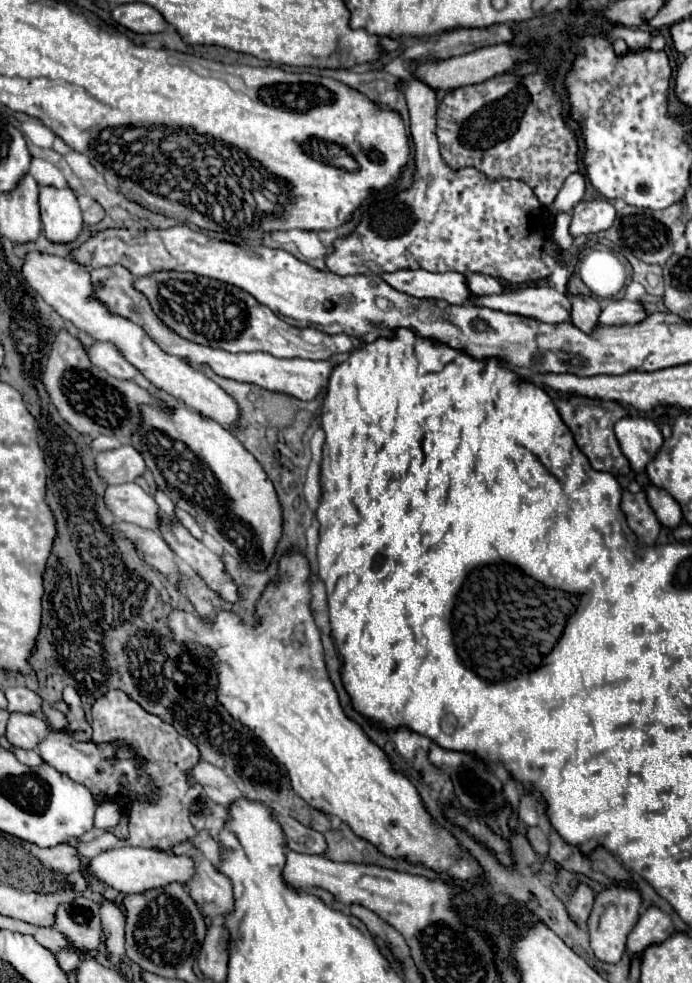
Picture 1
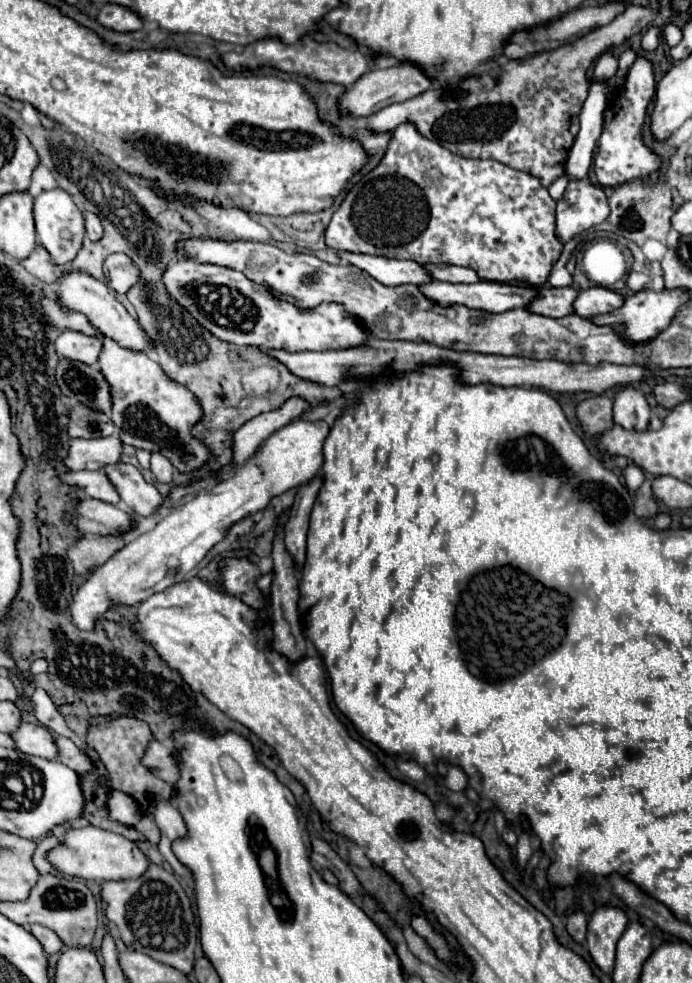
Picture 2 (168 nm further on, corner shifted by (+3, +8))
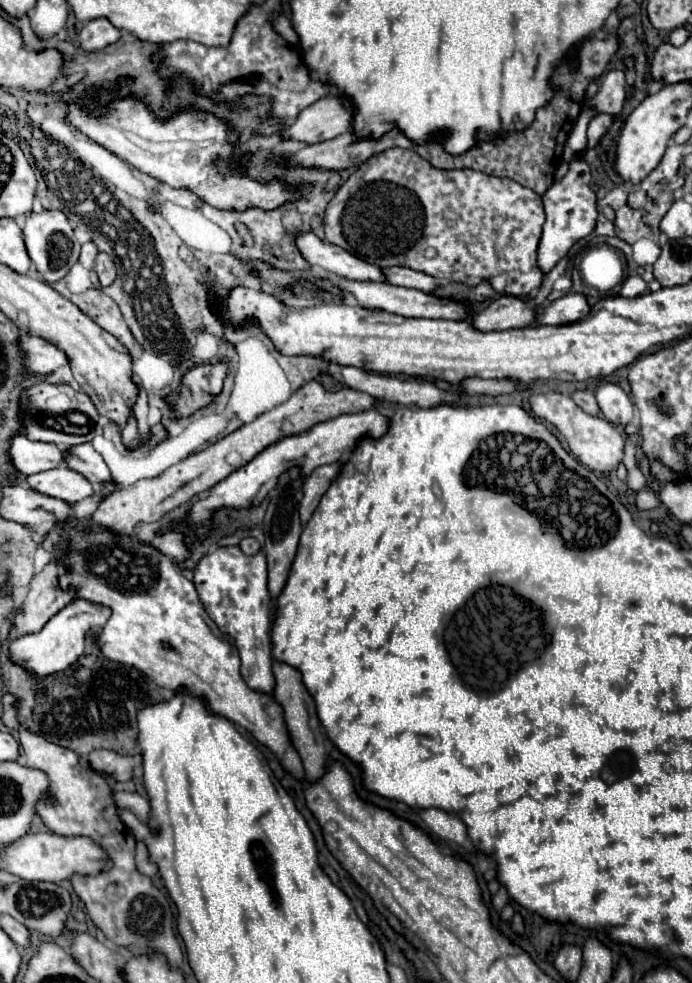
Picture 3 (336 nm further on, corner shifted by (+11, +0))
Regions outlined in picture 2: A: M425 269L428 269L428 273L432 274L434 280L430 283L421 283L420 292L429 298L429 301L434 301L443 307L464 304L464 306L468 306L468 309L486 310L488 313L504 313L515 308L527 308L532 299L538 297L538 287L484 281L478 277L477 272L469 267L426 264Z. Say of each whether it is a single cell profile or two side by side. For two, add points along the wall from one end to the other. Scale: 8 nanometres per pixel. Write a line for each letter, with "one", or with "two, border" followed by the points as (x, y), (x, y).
A: two, border (434, 280), (438, 279), (455, 283), (468, 283), (480, 280)

